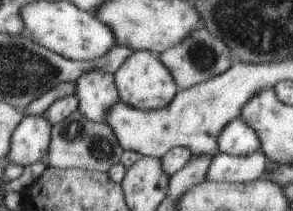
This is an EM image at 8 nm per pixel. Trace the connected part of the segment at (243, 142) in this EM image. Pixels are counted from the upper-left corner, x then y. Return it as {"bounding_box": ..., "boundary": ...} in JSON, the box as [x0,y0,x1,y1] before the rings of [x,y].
{"bounding_box":[219,118,260,156],"boundary":[[[241,118],[229,122],[220,131],[219,151],[229,155],[242,156],[257,150],[260,150],[258,133]]]}

